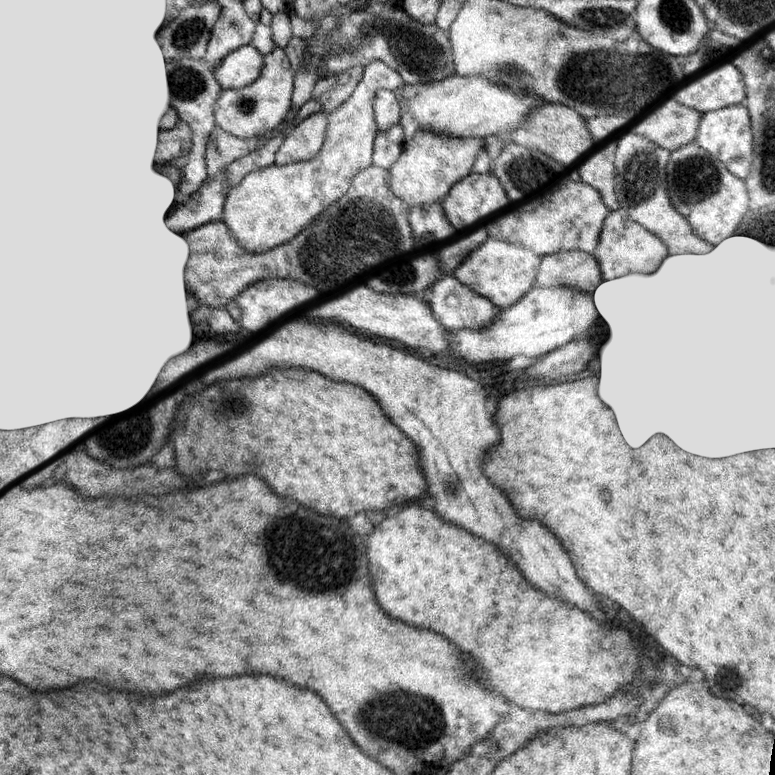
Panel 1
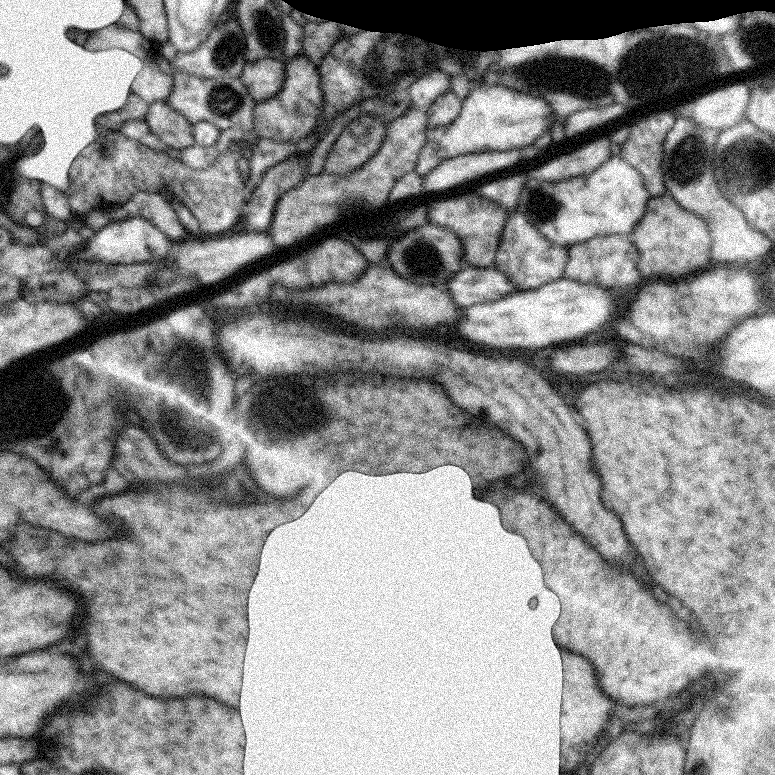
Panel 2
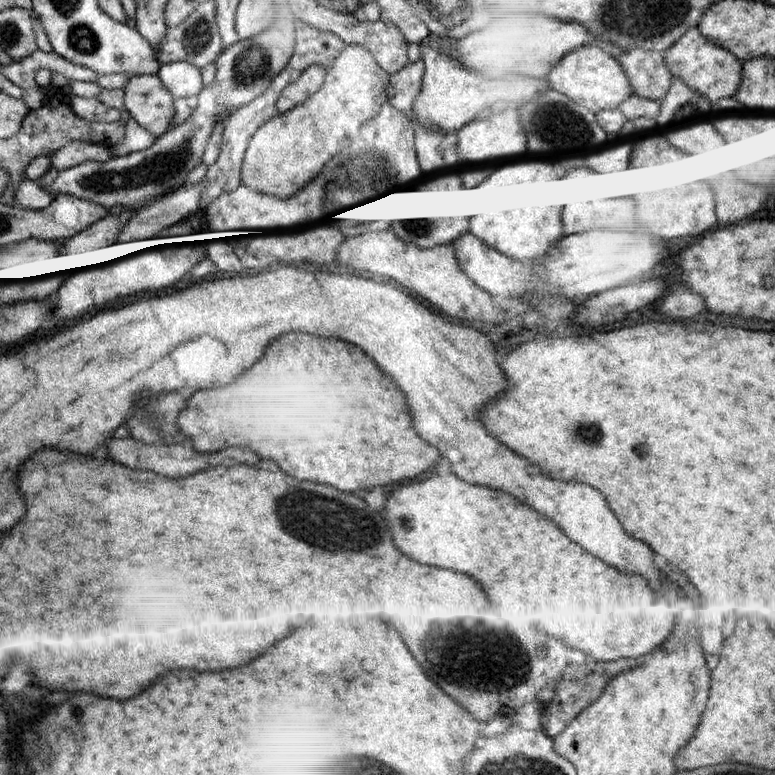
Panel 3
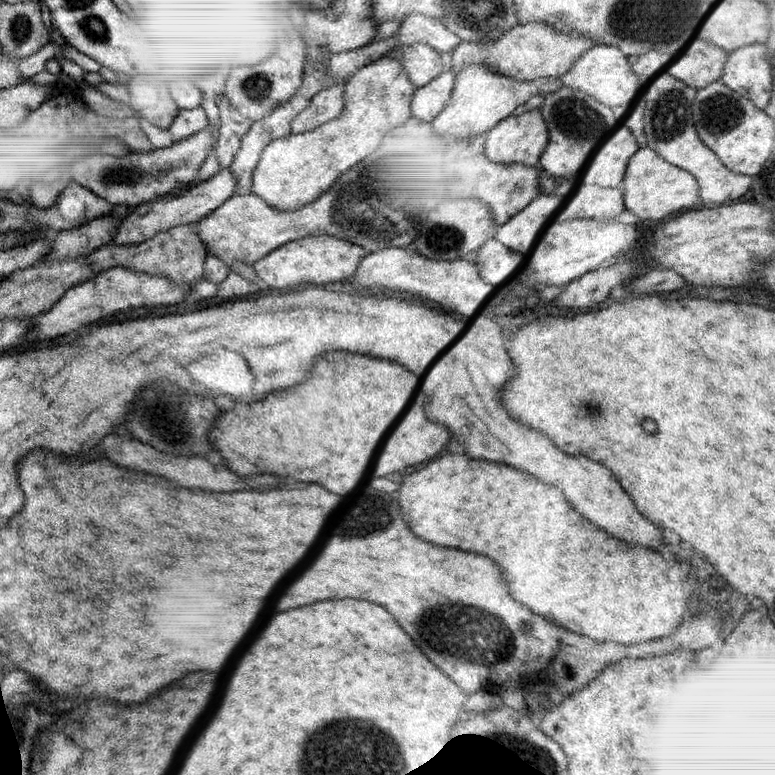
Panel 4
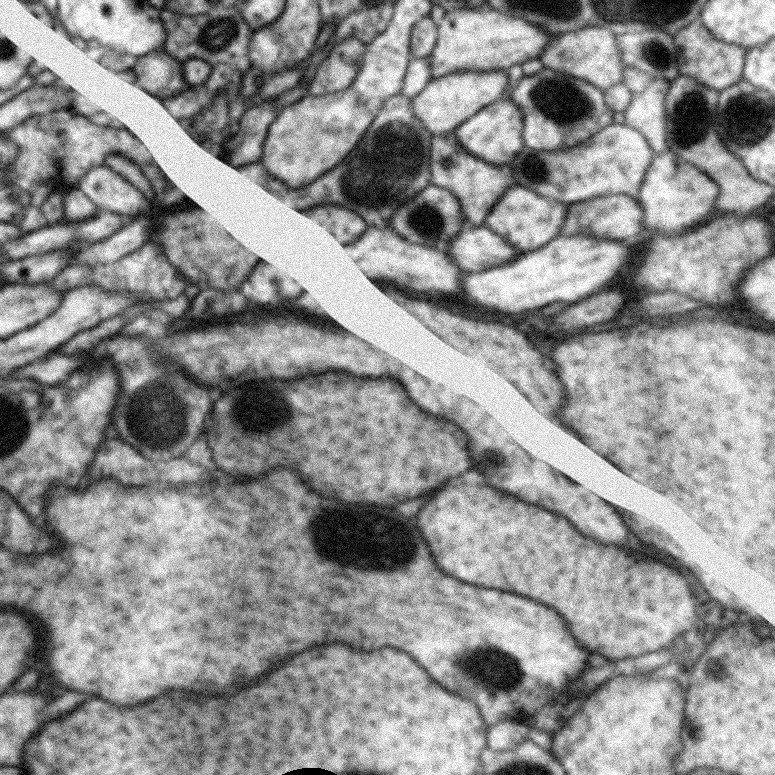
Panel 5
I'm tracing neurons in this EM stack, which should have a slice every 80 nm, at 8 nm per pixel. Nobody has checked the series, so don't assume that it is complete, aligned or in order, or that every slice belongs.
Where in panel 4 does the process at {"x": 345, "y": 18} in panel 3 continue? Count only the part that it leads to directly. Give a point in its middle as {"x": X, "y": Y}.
{"x": 422, "y": 61}

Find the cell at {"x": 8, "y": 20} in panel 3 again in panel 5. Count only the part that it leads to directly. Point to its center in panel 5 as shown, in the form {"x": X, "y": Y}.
{"x": 3, "y": 60}

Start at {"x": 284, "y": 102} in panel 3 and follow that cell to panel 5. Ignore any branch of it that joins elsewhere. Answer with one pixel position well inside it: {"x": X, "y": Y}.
{"x": 338, "y": 72}

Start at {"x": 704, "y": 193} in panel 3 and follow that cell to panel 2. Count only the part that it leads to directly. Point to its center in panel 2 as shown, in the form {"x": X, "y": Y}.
{"x": 670, "y": 240}

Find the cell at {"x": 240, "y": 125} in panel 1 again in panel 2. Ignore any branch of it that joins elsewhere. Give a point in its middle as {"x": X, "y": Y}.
{"x": 292, "y": 117}

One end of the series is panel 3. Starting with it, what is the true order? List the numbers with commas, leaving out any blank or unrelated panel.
3, 4, 1, 5, 2

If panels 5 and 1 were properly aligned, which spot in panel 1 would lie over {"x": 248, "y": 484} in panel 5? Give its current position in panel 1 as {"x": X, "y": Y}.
{"x": 217, "y": 491}

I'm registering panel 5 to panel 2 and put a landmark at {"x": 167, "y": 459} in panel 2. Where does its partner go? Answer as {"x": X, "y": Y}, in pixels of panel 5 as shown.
{"x": 135, "y": 459}

